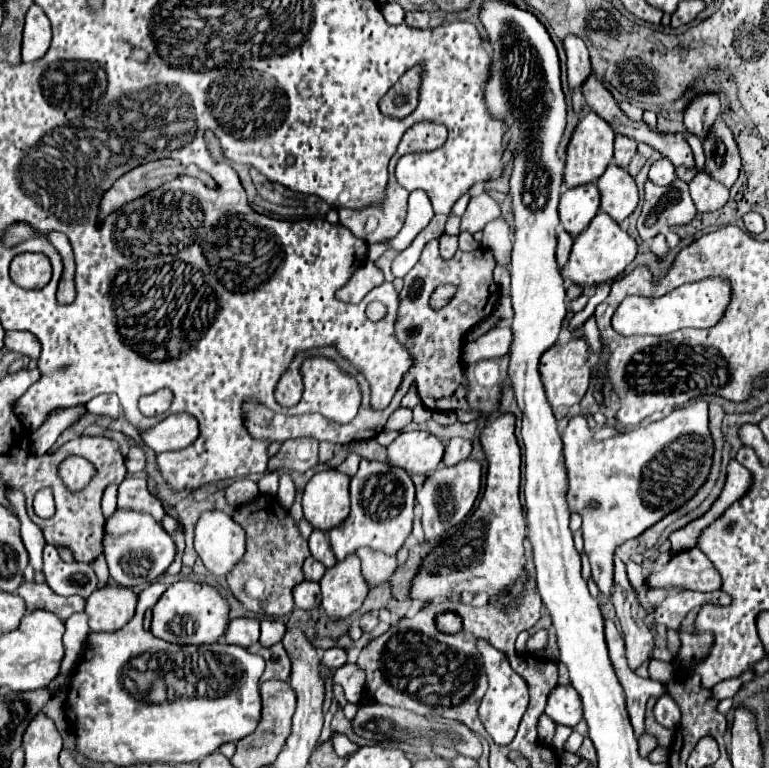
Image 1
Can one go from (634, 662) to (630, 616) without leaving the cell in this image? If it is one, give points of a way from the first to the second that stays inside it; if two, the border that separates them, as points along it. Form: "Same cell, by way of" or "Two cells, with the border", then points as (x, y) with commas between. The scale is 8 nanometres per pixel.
Same cell, by way of (639, 639)

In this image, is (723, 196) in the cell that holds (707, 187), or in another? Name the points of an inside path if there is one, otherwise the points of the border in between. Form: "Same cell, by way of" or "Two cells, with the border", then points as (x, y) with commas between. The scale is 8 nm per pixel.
Same cell, by way of (715, 192)

